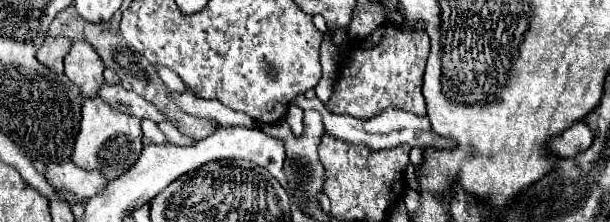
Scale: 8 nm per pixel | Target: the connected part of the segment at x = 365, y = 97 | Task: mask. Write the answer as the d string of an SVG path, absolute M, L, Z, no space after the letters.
M383 23L375 33L353 43L351 49L341 55L339 83L327 107L333 113L345 113L361 119L371 119L389 107L425 115L425 99L421 89L429 52L427 33L407 31L403 27Z

